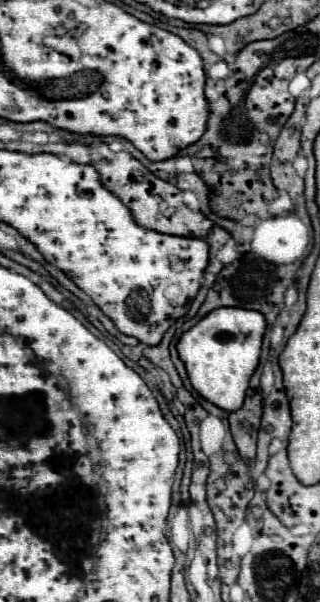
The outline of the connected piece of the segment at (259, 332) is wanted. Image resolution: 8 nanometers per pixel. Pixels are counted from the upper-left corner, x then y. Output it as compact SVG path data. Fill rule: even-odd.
M221 307L211 311L195 327L185 331L177 343L177 353L185 363L193 389L207 401L229 413L241 409L249 379L259 363L265 327L265 317L259 311Z

